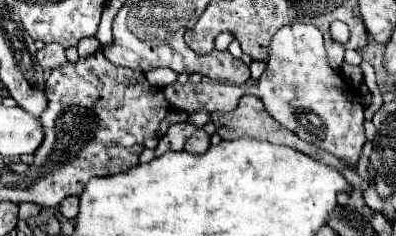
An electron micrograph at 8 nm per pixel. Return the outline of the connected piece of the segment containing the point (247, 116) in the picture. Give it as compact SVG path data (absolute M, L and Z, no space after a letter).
M244 95L244 97L238 101L238 107L236 107L234 111L230 111L230 113L220 113L220 111L212 113L212 121L214 121L214 125L216 125L216 133L218 133L222 139L238 139L240 135L252 135L252 137L256 137L256 139L264 139L264 141L270 141L270 143L276 143L276 145L298 147L298 151L304 151L306 155L310 155L310 157L314 157L314 159L318 159L318 161L322 161L322 163L328 163L328 165L334 165L334 167L338 167L340 171L344 171L344 175L350 179L350 183L352 183L354 189L366 189L366 187L368 187L368 183L366 183L356 171L342 169L340 161L336 161L334 155L326 153L324 149L316 149L316 145L298 139L298 135L292 135L292 131L288 131L286 127L282 127L280 123L276 123L276 121L264 111L264 105L260 103L260 99L258 99L256 95Z

